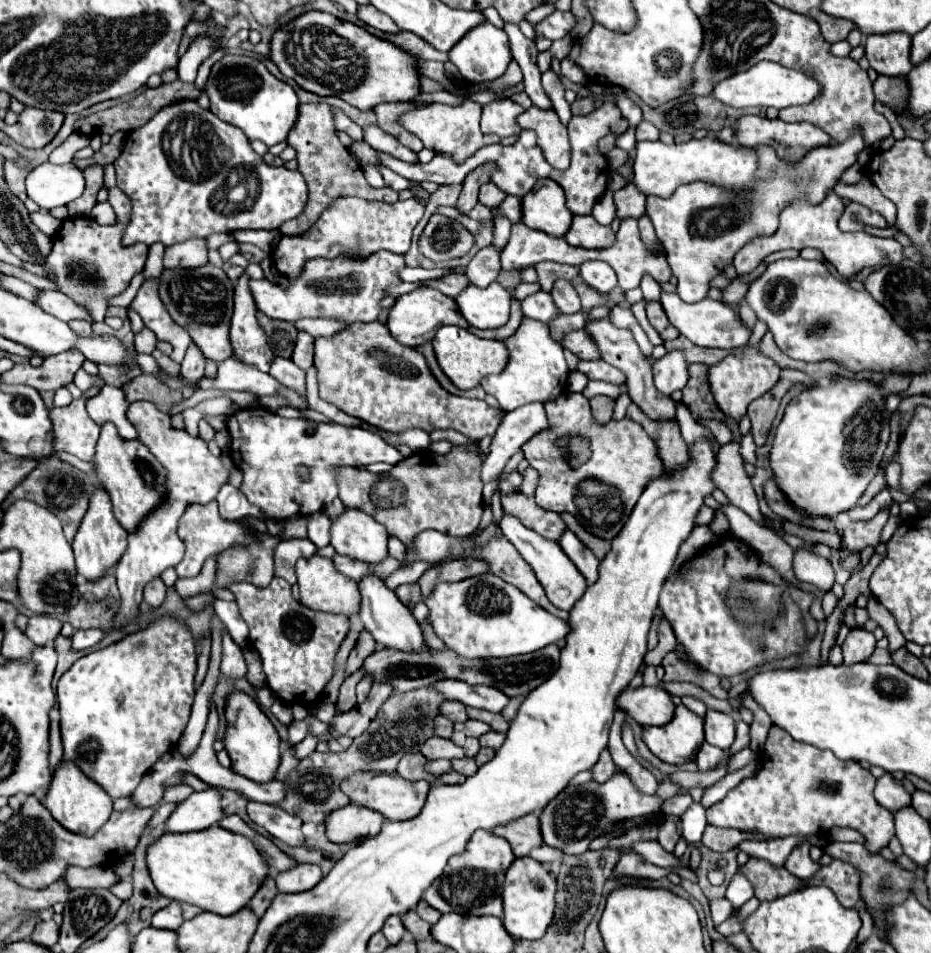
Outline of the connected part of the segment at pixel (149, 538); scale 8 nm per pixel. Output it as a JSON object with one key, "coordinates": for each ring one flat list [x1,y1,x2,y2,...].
{"coordinates":[[133,402,129,406,129,422,137,428,137,438,151,450,151,454,167,468,167,500,161,502,151,514,147,514,141,524,129,532,129,548,117,564,117,586,121,592,121,614,115,624,121,626,133,618,143,600,143,588,149,580,159,576,165,568,177,566,183,558,185,546,177,536,177,522,185,514,189,504,207,504,215,500,219,488,227,484,229,472,223,468,219,458,215,458,207,442,199,436,191,436,187,430,177,430,171,424,171,416,159,412,149,402]]}

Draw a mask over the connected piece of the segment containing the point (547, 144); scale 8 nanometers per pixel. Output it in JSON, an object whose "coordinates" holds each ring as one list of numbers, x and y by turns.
{"coordinates":[[531,106,519,116,517,122,521,128,531,128,537,132,537,144,553,168,569,168,569,134,555,110,545,112,537,106]]}

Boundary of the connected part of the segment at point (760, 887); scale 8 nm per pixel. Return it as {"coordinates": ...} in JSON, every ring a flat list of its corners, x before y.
{"coordinates":[[749,858,749,862,745,866,739,866,737,872,753,884,755,896,759,900,775,900,803,888,801,878,789,874,785,868,775,868,759,858]]}

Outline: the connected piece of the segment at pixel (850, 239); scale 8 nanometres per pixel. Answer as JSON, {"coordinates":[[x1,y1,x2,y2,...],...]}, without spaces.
{"coordinates":[[833,190,827,192,823,204,809,204,809,200,805,198,797,198,793,200,789,206,785,206,779,214,779,228,775,234,769,236,755,236,753,240,749,240,749,244,745,244,733,264,737,274,749,274,751,270,755,270,761,260,777,250,787,250,787,248,795,248,795,250,803,250,803,248,817,248,823,252,823,256,837,268,837,272,843,278,853,278,861,268,879,268,883,266,885,260,889,260,889,264,899,264,901,260,905,260,903,254,903,246,895,240,895,238,879,238,867,232,855,232,855,234,845,234,837,228,837,220,843,214,845,204,841,200,841,196,837,196]]}

